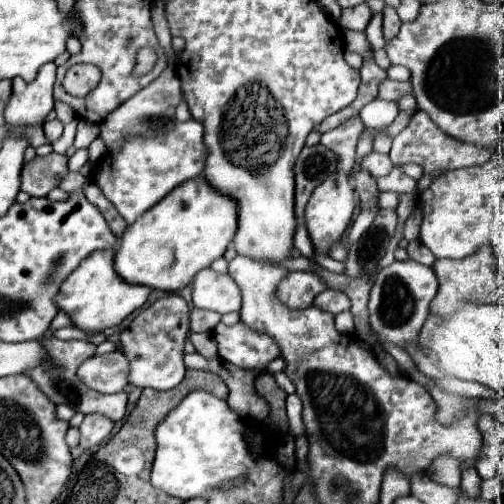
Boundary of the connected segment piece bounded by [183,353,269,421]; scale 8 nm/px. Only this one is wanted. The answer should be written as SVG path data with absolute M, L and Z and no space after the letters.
M185 353L183 361L189 369L203 369L221 375L229 387L227 403L241 417L249 421L263 421L269 415L269 403L265 403L253 387L253 381L257 375L261 375L261 371L241 371L221 359L205 359L199 353Z

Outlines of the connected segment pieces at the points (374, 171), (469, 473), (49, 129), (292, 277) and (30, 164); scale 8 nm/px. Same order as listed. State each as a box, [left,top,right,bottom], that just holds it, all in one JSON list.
[[361,151,393,177],[461,467,481,498],[43,119,63,143],[277,271,329,309],[21,153,67,197]]

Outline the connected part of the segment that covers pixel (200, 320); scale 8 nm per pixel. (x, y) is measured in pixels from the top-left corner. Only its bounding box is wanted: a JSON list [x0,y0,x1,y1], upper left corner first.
[191,309,221,333]

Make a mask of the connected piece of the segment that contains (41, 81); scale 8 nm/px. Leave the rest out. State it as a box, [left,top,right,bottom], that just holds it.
[5,63,55,131]

